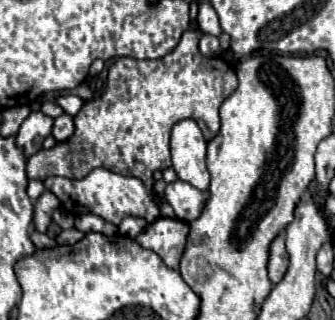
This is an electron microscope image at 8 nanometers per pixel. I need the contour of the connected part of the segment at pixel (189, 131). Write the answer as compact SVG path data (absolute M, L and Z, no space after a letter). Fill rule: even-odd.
M185 119L173 127L171 133L171 157L177 179L193 185L199 191L209 189L209 171L205 163L207 143L199 125Z

